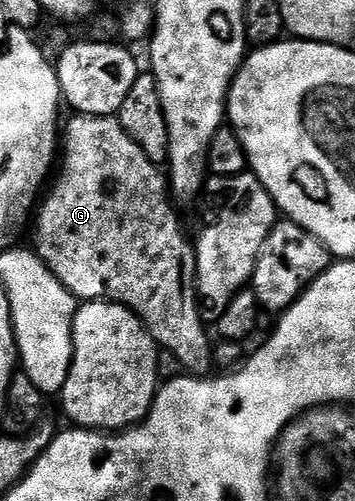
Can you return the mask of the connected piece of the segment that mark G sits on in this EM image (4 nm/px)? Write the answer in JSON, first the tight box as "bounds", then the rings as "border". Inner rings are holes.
{"bounds":[31,114,214,375],"border":[[[77,114],[66,126],[64,123],[63,157],[48,190],[35,210],[37,227],[31,246],[49,271],[78,300],[116,302],[133,311],[162,351],[170,350],[189,369],[186,371],[208,375],[209,366],[214,365],[214,347],[211,342],[209,346],[207,323],[197,297],[197,252],[181,227],[166,171],[147,160],[143,148],[127,136],[116,117]]]}

